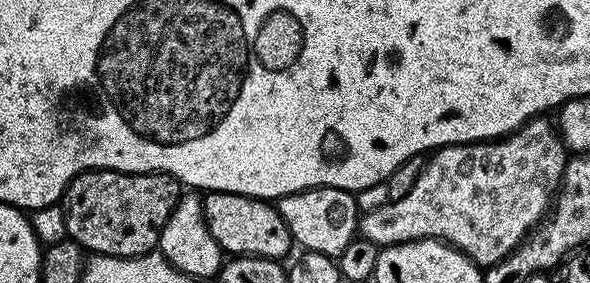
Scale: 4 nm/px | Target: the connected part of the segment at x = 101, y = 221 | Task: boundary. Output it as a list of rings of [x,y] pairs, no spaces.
[[[86,170],[77,174],[66,185],[60,209],[62,222],[66,225],[69,241],[78,243],[83,251],[94,256],[108,258],[136,258],[139,254],[151,253],[158,245],[158,237],[164,228],[180,194],[174,191],[175,179],[169,174],[122,174],[118,170]]]

